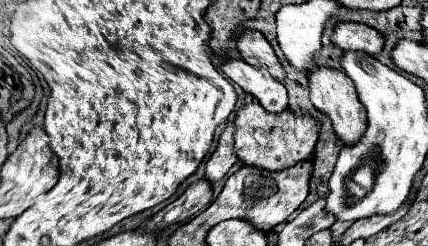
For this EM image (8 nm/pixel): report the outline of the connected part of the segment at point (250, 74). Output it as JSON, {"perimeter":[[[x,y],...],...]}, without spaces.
{"perimeter":[[[227,59],[221,65],[221,71],[245,93],[253,95],[269,113],[281,113],[287,109],[287,89],[265,69],[253,67],[243,59]]]}

